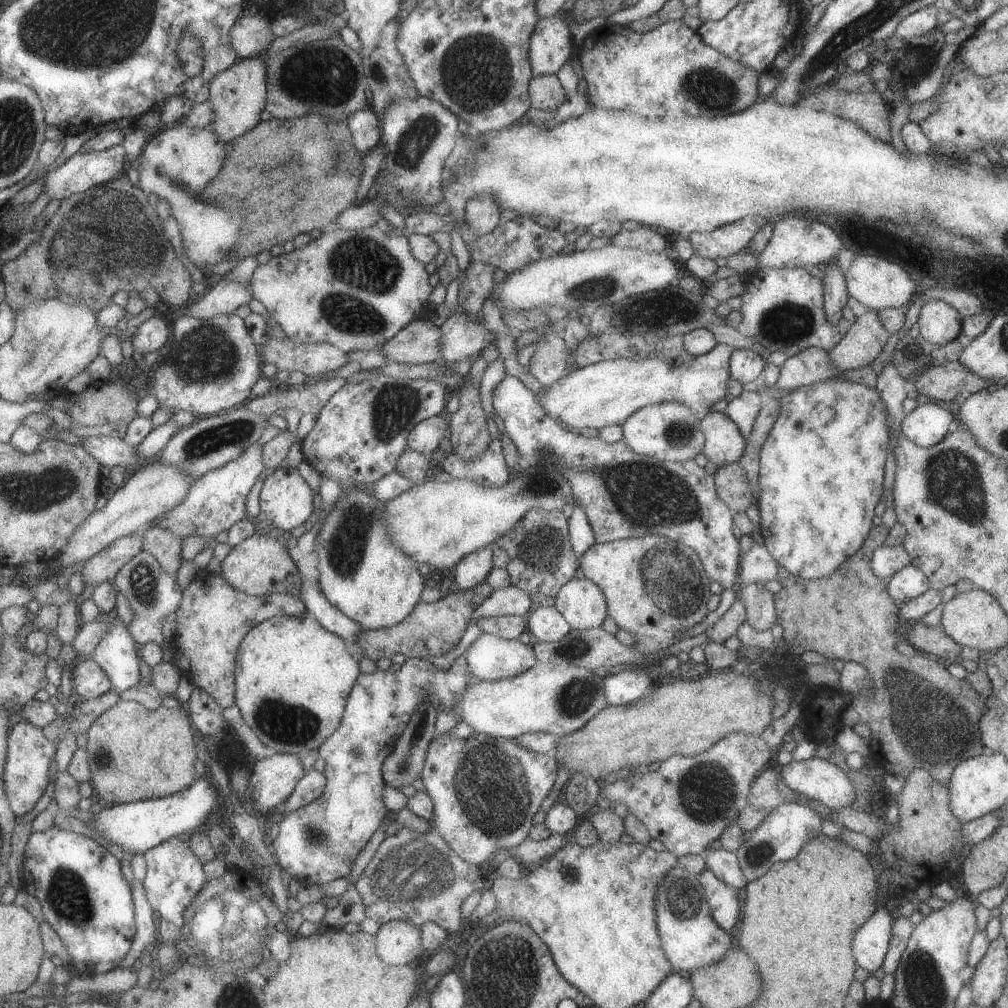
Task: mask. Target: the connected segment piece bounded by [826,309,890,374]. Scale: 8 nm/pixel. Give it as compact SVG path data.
M866 309L861 316L854 318L845 336L826 354L831 366L844 374L847 370L871 366L889 337L876 311Z

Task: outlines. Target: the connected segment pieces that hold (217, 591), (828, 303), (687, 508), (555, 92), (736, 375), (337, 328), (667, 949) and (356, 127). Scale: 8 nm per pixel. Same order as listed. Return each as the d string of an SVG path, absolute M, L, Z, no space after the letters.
M197 570L189 584L182 588L179 606L175 608L174 635L170 640L171 661L181 674L187 674L191 682L207 692L210 698L217 702L219 708L224 709L234 704L234 671L236 670L236 649L255 625L266 619L277 616L301 616L305 614L304 606L291 594L270 593L262 596L250 596L231 588L219 574L211 574L205 570Z
M833 262L827 263L821 267L823 278L821 279L821 288L823 288L823 308L827 316L826 322L829 326L836 326L842 318L841 310L846 306L848 294L845 288L845 282L838 266Z
M506 375L493 388L494 413L503 421L505 433L509 436L520 455L522 464L555 468L571 486L574 502L577 502L587 516L593 530L595 543L609 543L615 540L633 539L656 535L691 548L699 558L705 575L723 589L732 588L738 581L739 556L738 539L733 536L732 511L717 497L714 476L707 474L694 460L684 462L659 461L654 457L640 456L624 441L605 444L603 440L583 438L556 422L537 402L535 396L513 376Z
M555 74L533 75L528 83L530 106L542 111L557 111L565 92Z
M743 348L733 349L727 371L729 377L743 385L761 376L764 366L766 366L765 359L754 351Z
M375 225L358 230L325 229L305 246L258 265L249 288L252 299L263 304L268 317L279 324L286 339L292 343L331 344L347 354L379 349L411 320L428 320L436 305L427 300L432 288L424 268L425 265L413 258L408 238L397 232L381 232Z
M676 865L663 876L661 882L657 882L653 908L655 908L655 926L661 948L674 972L687 975L695 968L707 968L707 966L719 962L731 950L730 934L721 930L711 918L703 889L698 882L698 876L690 874L685 868Z
M369 106L355 110L347 116L347 126L353 136L355 148L365 154L381 144L381 126L378 117Z

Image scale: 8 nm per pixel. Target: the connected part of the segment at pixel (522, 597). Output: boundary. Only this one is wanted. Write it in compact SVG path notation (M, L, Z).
M508 585L495 589L492 594L473 610L472 621L479 618L499 616L526 617L531 605L530 595L519 588Z

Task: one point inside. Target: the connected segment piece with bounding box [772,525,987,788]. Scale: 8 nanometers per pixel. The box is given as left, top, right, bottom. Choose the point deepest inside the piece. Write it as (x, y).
(915, 706)

